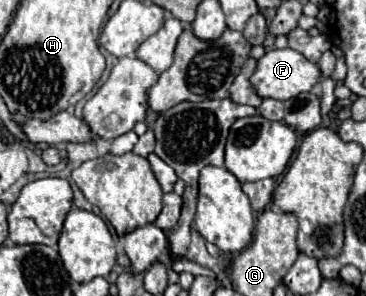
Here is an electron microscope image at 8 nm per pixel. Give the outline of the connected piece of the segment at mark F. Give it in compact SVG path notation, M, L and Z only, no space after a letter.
M286 47L286 49L266 51L266 55L258 61L258 67L252 75L252 85L256 87L256 91L262 99L274 97L274 99L286 101L290 97L296 97L298 93L310 91L320 81L320 77L322 77L322 73L320 73L320 67L316 63L308 61L302 53Z

